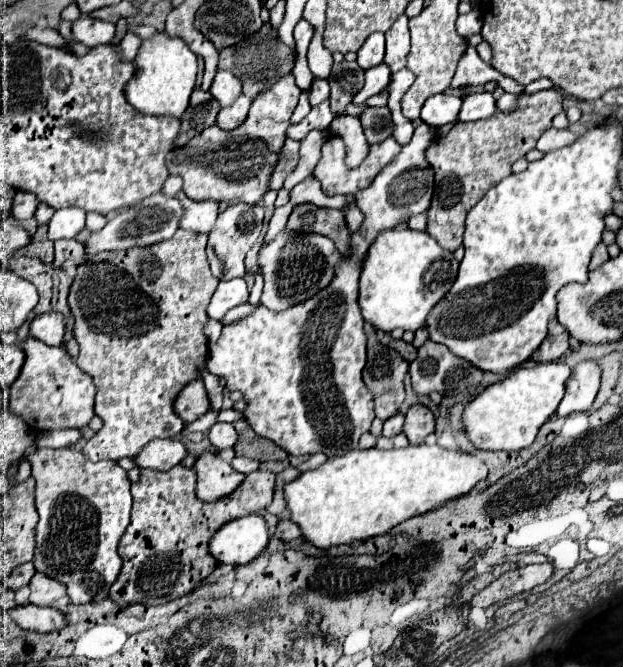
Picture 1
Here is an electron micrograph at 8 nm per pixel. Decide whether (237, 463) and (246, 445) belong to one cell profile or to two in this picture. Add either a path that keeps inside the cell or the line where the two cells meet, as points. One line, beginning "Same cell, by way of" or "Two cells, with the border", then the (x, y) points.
Two cells, with the border (235, 456), (252, 458), (253, 460), (258, 460), (260, 463)

